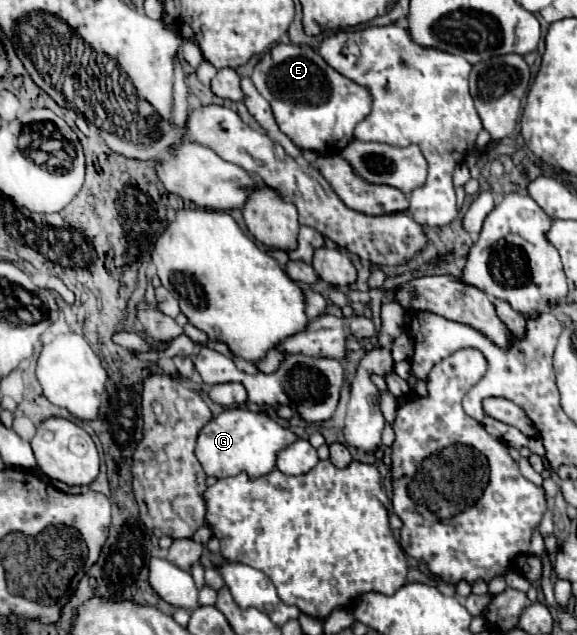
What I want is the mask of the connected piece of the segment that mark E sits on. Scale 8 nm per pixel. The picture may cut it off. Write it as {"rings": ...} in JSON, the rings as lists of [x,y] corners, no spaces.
{"rings":[[[272,47],[254,67],[252,83],[272,105],[280,131],[286,133],[296,147],[310,149],[318,155],[340,153],[354,139],[354,127],[372,111],[370,89],[332,69],[310,47]]]}

